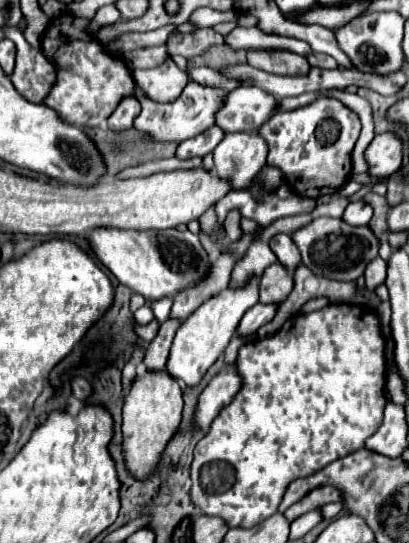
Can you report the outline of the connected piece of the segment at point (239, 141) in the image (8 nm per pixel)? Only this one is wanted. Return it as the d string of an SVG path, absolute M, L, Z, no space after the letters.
M258 132L226 134L214 150L216 172L230 178L232 188L244 188L266 164L268 144Z

